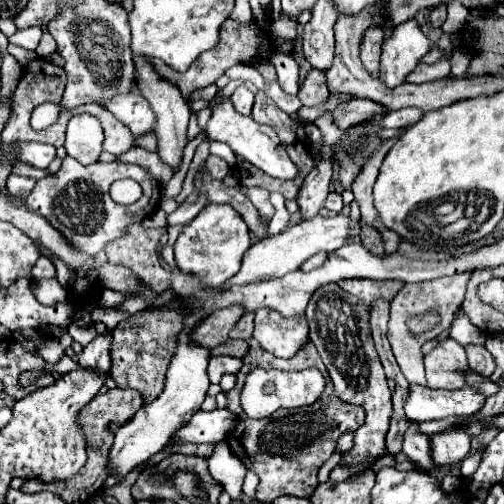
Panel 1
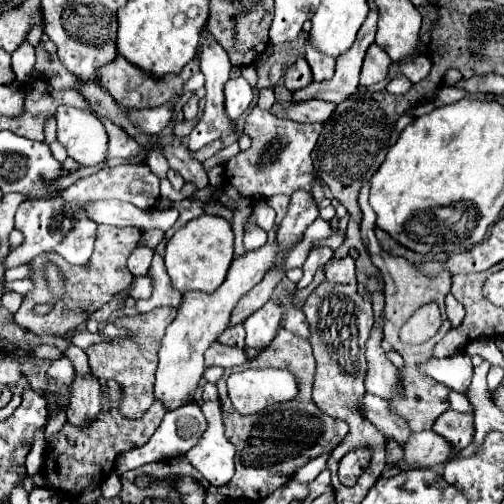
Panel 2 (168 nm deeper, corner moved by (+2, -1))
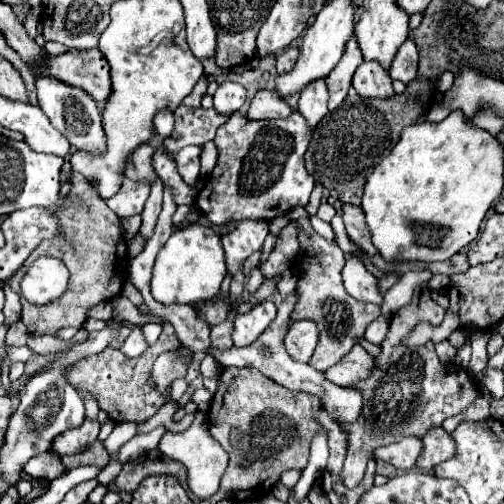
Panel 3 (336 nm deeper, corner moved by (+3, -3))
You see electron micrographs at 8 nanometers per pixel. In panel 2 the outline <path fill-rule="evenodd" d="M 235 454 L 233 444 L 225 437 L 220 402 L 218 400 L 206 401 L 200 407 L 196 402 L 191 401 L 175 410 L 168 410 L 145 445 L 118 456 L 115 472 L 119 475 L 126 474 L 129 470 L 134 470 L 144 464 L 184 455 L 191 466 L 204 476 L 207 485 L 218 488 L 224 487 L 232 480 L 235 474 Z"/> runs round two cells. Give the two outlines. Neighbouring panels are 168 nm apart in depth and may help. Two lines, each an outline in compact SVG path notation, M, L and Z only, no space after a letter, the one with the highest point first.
M206 401L200 408L206 419L205 433L184 456L204 476L207 485L224 487L235 474L236 452L233 444L225 437L220 402Z
M191 401L184 406L175 408L175 410L168 410L165 417L161 419L157 430L155 430L153 436L149 438L149 441L146 442L145 445L133 448L133 450L129 450L118 456L115 472L119 475L126 474L129 470L134 470L134 468L139 468L144 466L144 464L185 455L186 451L193 448L193 446L199 442L201 435L205 433L205 429L206 419L201 413L200 406L198 406L196 402Z

